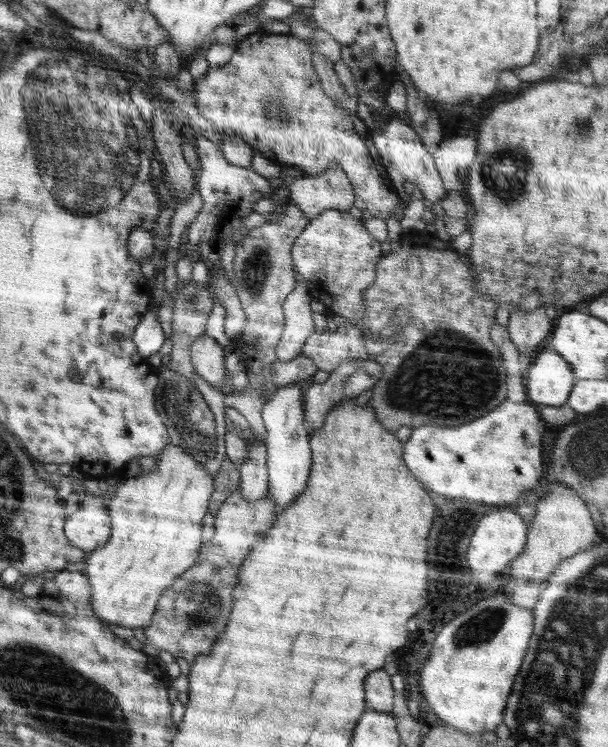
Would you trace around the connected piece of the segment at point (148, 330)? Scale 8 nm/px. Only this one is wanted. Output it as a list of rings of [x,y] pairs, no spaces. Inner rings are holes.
[[[147,312],[134,329],[132,340],[137,348],[137,354],[144,359],[155,362],[159,351],[164,346],[164,329],[157,314]]]

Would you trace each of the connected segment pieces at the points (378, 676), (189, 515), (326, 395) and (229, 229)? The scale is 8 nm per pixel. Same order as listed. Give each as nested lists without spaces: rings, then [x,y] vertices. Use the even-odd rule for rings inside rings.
[[[376,670],[366,678],[366,704],[371,711],[392,714],[394,690],[390,686],[390,677],[384,670]]]
[[[169,442],[156,456],[157,464],[154,470],[148,473],[140,473],[134,477],[123,477],[120,487],[117,488],[116,493],[111,498],[107,505],[108,514],[111,520],[111,535],[106,542],[106,546],[102,545],[94,551],[87,552],[85,561],[85,576],[88,578],[88,584],[91,588],[91,606],[94,611],[94,617],[102,622],[114,624],[116,626],[124,626],[126,628],[142,628],[149,626],[152,622],[153,615],[156,611],[156,604],[160,595],[172,585],[174,580],[188,570],[193,564],[196,564],[200,556],[202,545],[202,520],[208,513],[210,497],[214,490],[213,477],[202,467],[202,465],[195,461],[188,453],[185,453],[179,446]]]
[[[370,359],[363,360],[347,360],[342,361],[338,368],[335,368],[330,374],[327,380],[323,384],[307,385],[303,393],[303,407],[305,410],[306,418],[308,422],[312,424],[312,428],[315,431],[319,429],[325,421],[327,412],[333,408],[333,406],[341,400],[351,399],[354,400],[360,392],[374,388],[380,381],[380,376],[383,374],[383,368],[378,361]]]
[[[196,135],[196,142],[201,165],[196,175],[196,190],[203,200],[203,205],[198,216],[186,230],[185,242],[200,251],[201,262],[210,272],[222,271],[220,259],[225,239],[232,238],[235,244],[242,241],[249,230],[246,227],[240,227],[241,219],[252,214],[254,204],[258,200],[270,199],[274,188],[270,180],[259,176],[251,167],[243,168],[228,163],[219,145],[207,140],[206,136]]]

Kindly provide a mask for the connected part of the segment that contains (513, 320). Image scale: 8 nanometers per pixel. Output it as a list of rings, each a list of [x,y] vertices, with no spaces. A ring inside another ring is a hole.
[[[511,308],[507,329],[510,340],[520,352],[533,357],[546,346],[553,327],[554,322],[548,320],[544,308],[533,311]]]

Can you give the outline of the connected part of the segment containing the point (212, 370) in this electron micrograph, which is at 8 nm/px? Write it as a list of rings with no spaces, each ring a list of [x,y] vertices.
[[[204,334],[199,336],[189,349],[195,372],[218,390],[227,390],[223,346],[211,336]]]

